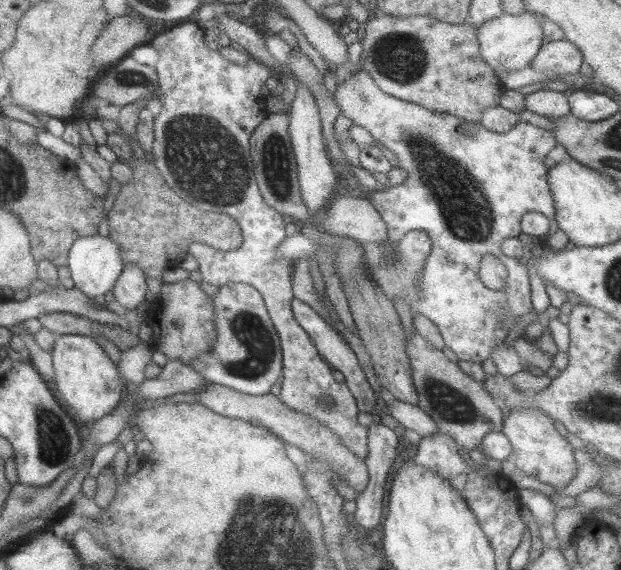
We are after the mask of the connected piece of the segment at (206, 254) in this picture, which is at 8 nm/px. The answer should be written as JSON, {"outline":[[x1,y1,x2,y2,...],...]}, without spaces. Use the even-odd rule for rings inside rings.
{"outline":[[186,20,182,21,170,28,166,31,166,43,163,46,158,47,156,50,159,52,160,59,156,64,156,71,158,73,158,82,159,82,159,93,156,94,156,97,159,98,161,104,160,113,157,115,154,121,154,130,155,136,158,141,158,144,162,146,162,152,164,152,164,172,162,172,162,176,166,176,167,185,182,199,185,200,188,204,199,208,202,211,206,212,218,212,230,215,234,220,236,220,237,224,240,225,241,233,243,236,242,244,238,247,236,251,224,253,223,251,217,250,213,246,207,245,206,243,201,242,192,242,189,246,189,253,194,256,196,262,198,262,198,269,202,273,203,282,216,286,218,288,230,285,231,283,243,283,249,286,252,286,262,297,264,303,266,305,268,315,278,332,279,339,281,340,281,348,283,349,283,376,284,380,282,380,282,390,279,395,279,401,281,401,284,405,288,405,291,409,294,409,296,412,308,415,317,421,322,422,323,425,326,425,328,429,333,430,334,433,340,437,341,443,353,453,357,454,357,457,360,457,364,462,365,458,368,454,368,429,362,424,358,423,358,405,356,405,356,399,354,399,354,395,352,392,346,387,346,384,340,384,333,377,333,367,330,366,329,362,324,360,321,354,318,352,314,341,310,339,310,336,298,325,296,319,294,319,294,314,292,313,291,303,294,300,295,295,293,294,293,274,296,272,296,264,294,262,288,261,288,259,284,259,284,256,278,255,277,246,287,237,285,226,287,225,284,222,284,215,280,214,277,210,274,210,261,195,255,173,255,164,251,157,250,152,250,143,249,138,251,137,254,129,267,117,270,113,266,107,267,97,262,94,262,85,266,81,268,77,273,75,272,69,268,69,266,65,260,63,258,59,248,58,248,62,242,66,238,66,223,58,222,55,218,52,218,50,213,50,208,47,205,43,206,36,204,35,204,29,201,29,198,26,198,22,190,22],[322,395,326,395,326,397,332,397,332,401,334,404,332,406,324,406,322,402,320,402,320,397]]}

